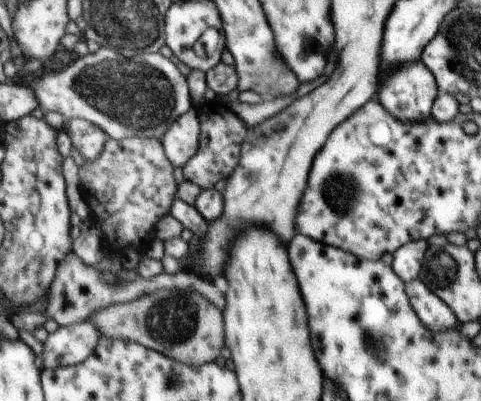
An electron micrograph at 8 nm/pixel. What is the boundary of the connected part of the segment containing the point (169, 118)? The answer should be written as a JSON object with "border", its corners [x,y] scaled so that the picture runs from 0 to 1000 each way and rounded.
{"border":[[[210,117],[200,132],[158,145],[148,160],[137,160],[121,177],[75,192],[62,207],[71,242],[91,282],[121,277],[135,297],[170,294],[204,312],[231,349],[254,352],[272,342],[337,349],[349,319],[403,267],[391,222],[389,197],[370,167],[333,130],[293,132],[272,145],[256,142],[245,125]]]}

